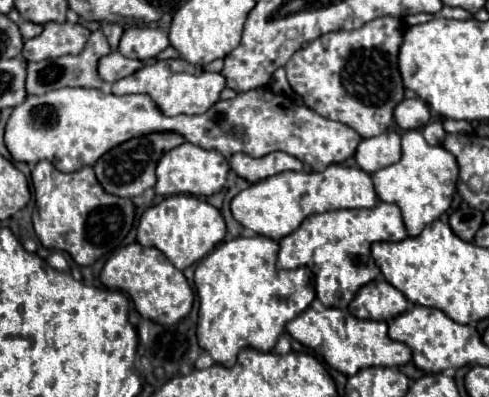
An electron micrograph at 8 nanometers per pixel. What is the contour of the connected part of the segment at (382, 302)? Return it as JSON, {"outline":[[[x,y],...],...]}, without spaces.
{"outline":[[[383,277],[373,279],[371,283],[363,285],[353,301],[349,303],[349,313],[357,319],[375,319],[375,321],[389,321],[395,315],[407,309],[405,295],[387,283]]]}

